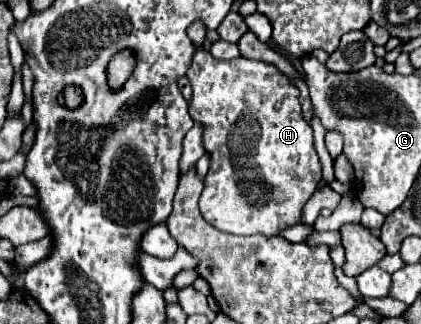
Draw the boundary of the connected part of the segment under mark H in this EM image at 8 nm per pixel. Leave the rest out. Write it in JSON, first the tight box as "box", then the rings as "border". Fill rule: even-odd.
{"box":[186,49,322,235],"border":[[[196,49],[186,75],[192,83],[190,115],[204,125],[204,149],[210,153],[210,171],[204,177],[200,211],[206,221],[234,235],[280,235],[284,229],[302,221],[306,201],[322,179],[322,167],[314,149],[312,127],[304,121],[298,103],[298,89],[274,65],[236,59],[216,61],[210,53]]]}

